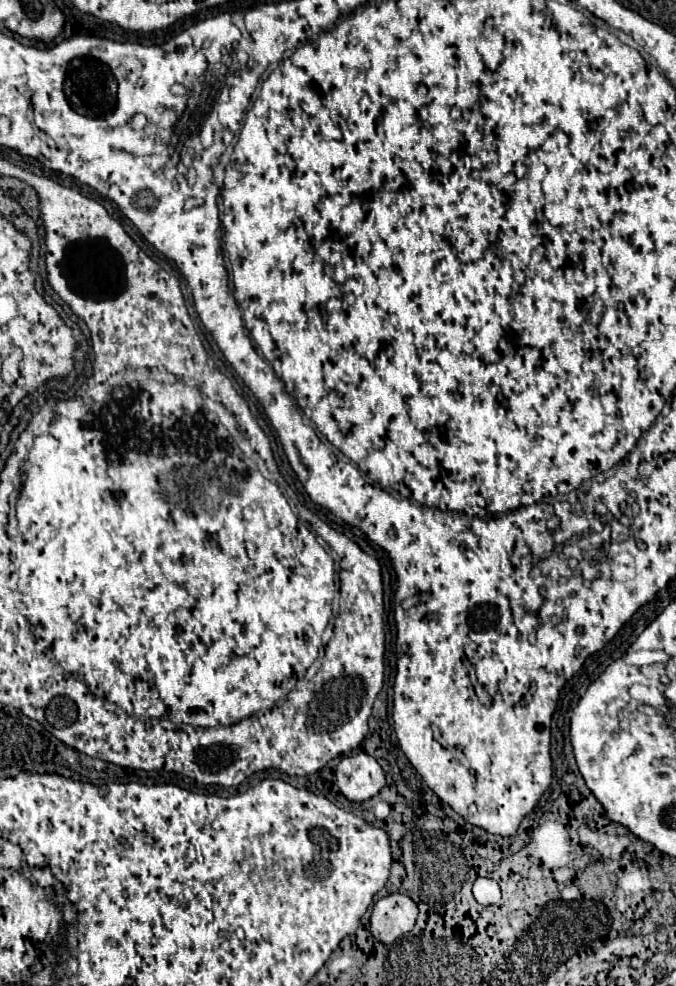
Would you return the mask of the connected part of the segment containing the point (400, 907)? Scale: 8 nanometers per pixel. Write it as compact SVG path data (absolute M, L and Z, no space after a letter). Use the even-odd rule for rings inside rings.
M389 894L375 902L371 912L371 934L383 944L395 942L409 932L417 920L417 904L403 894Z

